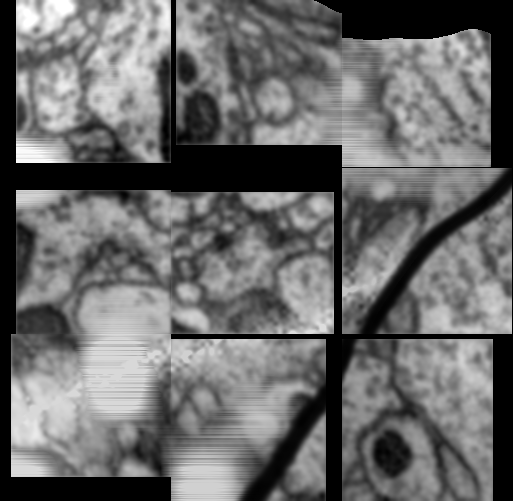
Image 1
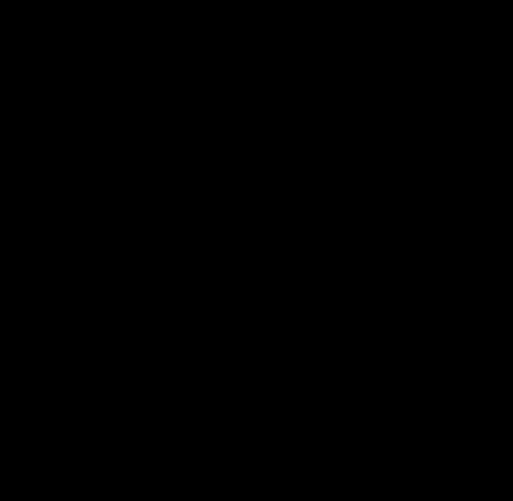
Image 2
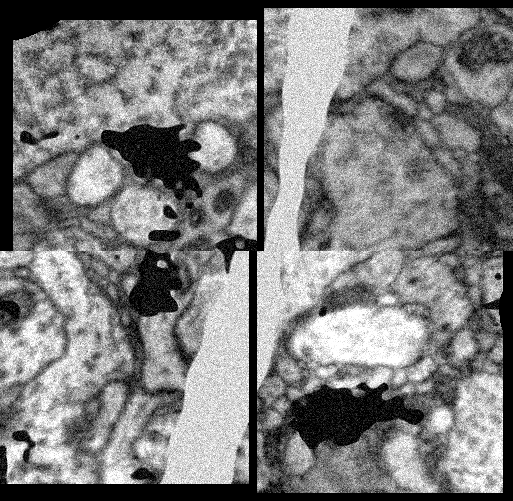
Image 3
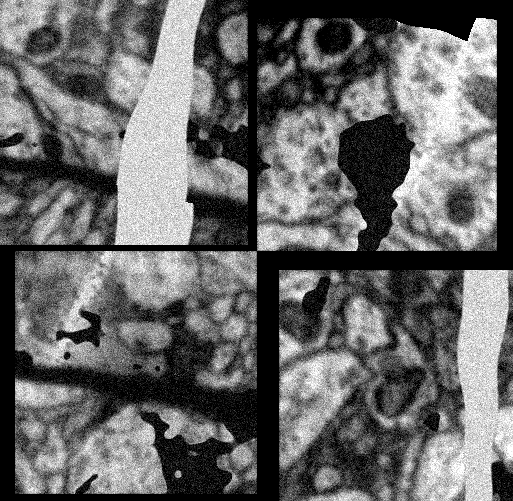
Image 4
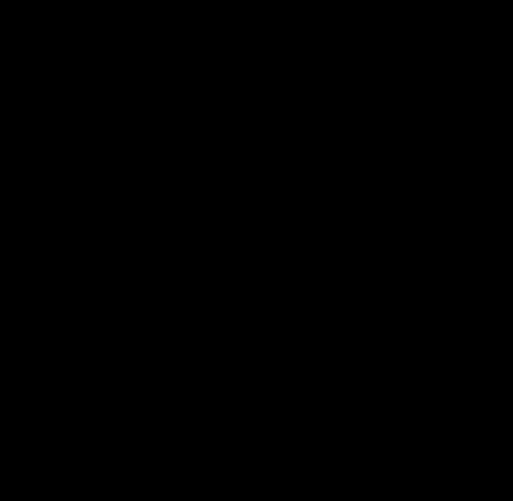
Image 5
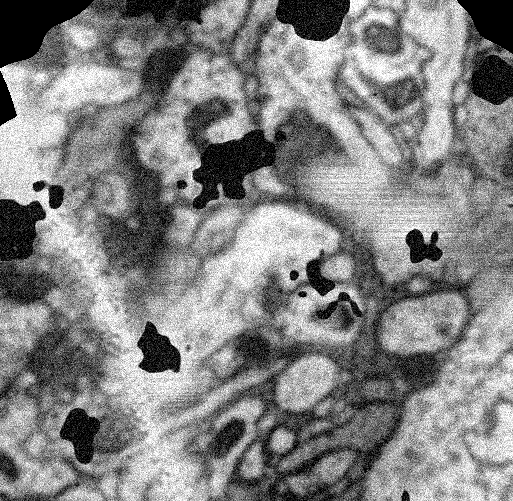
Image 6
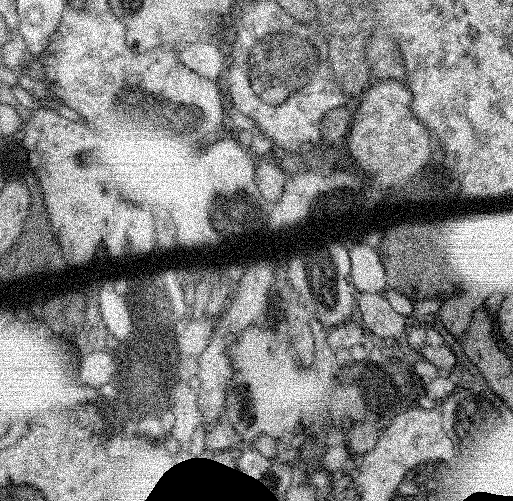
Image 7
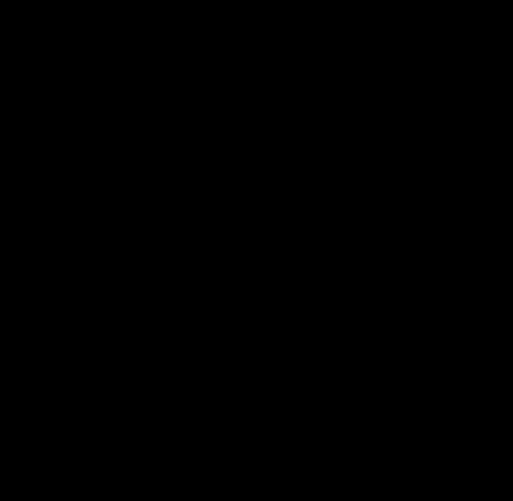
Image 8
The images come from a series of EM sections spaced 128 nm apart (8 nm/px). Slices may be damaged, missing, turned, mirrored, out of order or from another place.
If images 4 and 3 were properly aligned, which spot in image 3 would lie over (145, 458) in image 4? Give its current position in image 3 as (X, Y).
(492, 450)

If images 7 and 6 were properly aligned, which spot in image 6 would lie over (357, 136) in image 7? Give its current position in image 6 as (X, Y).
(420, 307)

